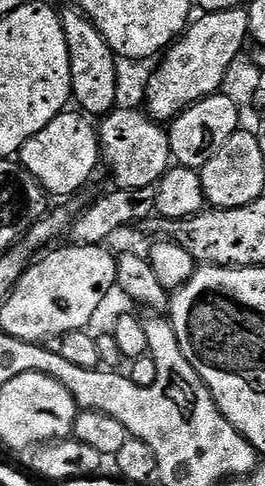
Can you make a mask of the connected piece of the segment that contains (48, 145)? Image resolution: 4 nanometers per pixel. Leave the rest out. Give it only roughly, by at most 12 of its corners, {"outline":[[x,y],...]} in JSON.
{"outline":[[60,112],[17,153],[52,197],[101,164],[96,125]]}

